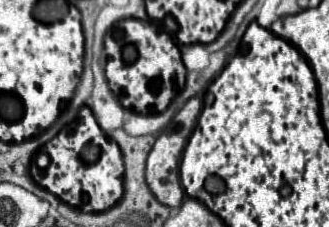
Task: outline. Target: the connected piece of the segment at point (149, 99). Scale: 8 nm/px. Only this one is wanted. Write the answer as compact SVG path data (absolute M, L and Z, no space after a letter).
M120 20L116 22L104 40L106 46L106 78L118 98L118 102L138 114L164 112L174 94L184 86L186 70L180 58L180 50L172 36L162 32L150 20Z

